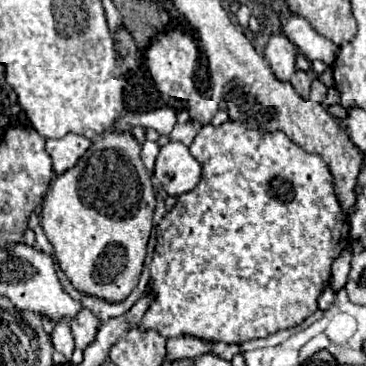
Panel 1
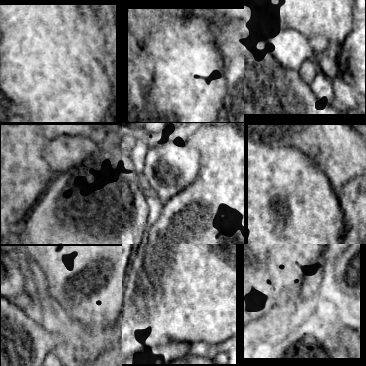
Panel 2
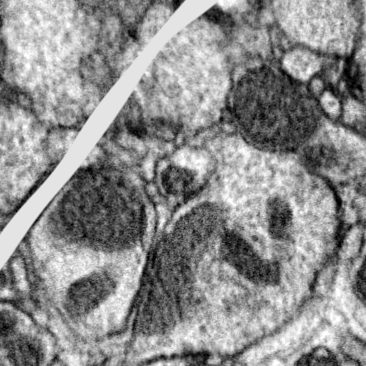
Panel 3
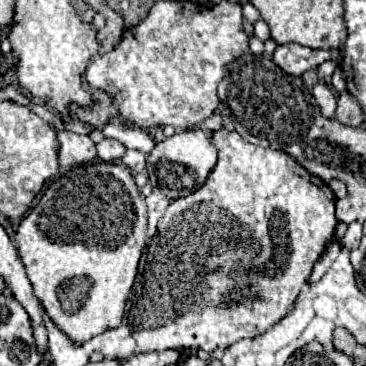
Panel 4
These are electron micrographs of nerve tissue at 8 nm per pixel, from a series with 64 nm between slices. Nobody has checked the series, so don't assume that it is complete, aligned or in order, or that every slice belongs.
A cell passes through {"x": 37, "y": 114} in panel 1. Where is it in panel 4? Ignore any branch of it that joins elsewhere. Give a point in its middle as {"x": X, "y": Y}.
{"x": 53, "y": 45}

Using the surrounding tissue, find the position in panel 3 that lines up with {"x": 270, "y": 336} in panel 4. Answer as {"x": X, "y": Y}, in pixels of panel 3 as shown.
{"x": 277, "y": 343}

